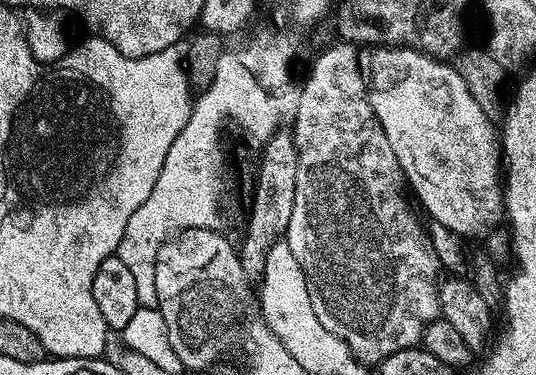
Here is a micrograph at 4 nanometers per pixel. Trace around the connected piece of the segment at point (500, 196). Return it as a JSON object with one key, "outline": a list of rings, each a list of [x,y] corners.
{"outline":[[[380,46],[375,49],[376,52],[372,56],[372,72],[367,73],[366,83],[368,85],[368,101],[372,107],[372,114],[376,117],[376,121],[380,124],[380,129],[386,134],[386,138],[390,138],[390,150],[394,150],[394,158],[398,158],[398,162],[404,171],[404,179],[407,187],[420,199],[420,204],[429,212],[432,220],[442,222],[442,226],[446,226],[446,230],[450,230],[454,234],[458,234],[461,238],[468,236],[487,237],[488,233],[497,227],[496,224],[506,212],[504,203],[505,189],[502,187],[502,144],[498,139],[498,132],[492,129],[493,121],[482,111],[478,103],[474,102],[473,95],[467,89],[467,84],[451,63],[445,62],[443,59],[427,56],[425,52],[418,52],[415,48],[405,48],[403,46]]]}

